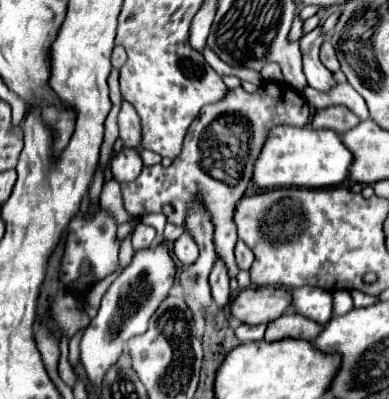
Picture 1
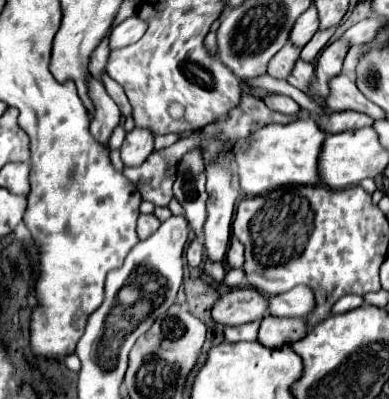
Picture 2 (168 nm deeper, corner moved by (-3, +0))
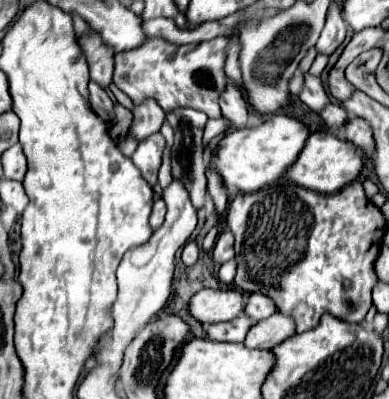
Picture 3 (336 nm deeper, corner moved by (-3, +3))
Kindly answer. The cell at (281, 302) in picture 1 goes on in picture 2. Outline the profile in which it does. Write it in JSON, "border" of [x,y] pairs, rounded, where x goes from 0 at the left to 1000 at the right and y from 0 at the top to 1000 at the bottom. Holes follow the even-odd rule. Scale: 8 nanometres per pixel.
{"border":[[[650,719],[578,734],[548,769],[548,799],[568,815],[625,815],[686,789],[686,749]]]}

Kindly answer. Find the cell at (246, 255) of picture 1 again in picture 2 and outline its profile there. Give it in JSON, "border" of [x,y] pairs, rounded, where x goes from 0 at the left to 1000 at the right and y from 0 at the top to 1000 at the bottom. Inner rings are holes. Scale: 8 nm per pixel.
{"border":[[[594,599],[589,629],[584,629],[584,664],[589,669],[625,669],[630,659],[630,619],[609,599]]]}

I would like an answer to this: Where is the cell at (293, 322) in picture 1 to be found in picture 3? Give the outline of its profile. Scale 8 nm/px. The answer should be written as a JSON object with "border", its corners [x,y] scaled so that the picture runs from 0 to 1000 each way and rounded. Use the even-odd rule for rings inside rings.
{"border":[[[707,782],[707,792],[692,792],[650,812],[625,862],[635,872],[697,877],[707,872],[707,862],[722,862],[753,837],[758,837],[758,807],[743,792],[717,792],[717,782]]]}

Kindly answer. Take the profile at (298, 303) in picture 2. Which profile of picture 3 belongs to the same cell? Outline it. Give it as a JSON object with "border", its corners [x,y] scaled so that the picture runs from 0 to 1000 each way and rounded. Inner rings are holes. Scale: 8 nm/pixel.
{"border":[[[650,732],[630,752],[630,787],[661,807],[661,802],[676,802],[676,797],[707,787],[707,762],[697,762],[697,752],[686,752],[686,742]]]}

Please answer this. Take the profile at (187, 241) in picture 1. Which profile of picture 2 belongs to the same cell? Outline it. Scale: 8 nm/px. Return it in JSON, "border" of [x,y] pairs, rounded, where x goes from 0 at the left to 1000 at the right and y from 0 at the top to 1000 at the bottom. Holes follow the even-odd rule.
{"border":[[[496,599],[496,604],[486,609],[476,644],[481,644],[486,669],[512,669],[512,664],[522,659],[522,614],[517,614],[512,599]]]}

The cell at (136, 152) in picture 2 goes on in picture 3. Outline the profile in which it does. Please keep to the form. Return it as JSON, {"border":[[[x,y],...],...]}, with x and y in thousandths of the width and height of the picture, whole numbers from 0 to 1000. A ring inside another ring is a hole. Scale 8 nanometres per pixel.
{"border":[[[368,251],[342,266],[342,311],[337,311],[337,336],[352,341],[352,351],[368,351],[398,331],[424,306],[424,281],[409,271],[398,251]]]}

